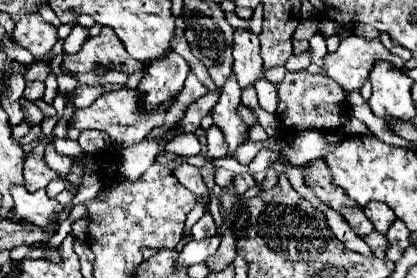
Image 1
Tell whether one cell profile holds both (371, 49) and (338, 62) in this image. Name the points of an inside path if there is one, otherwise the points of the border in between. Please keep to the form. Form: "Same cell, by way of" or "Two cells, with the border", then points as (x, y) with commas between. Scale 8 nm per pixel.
Same cell, by way of (355, 56)

